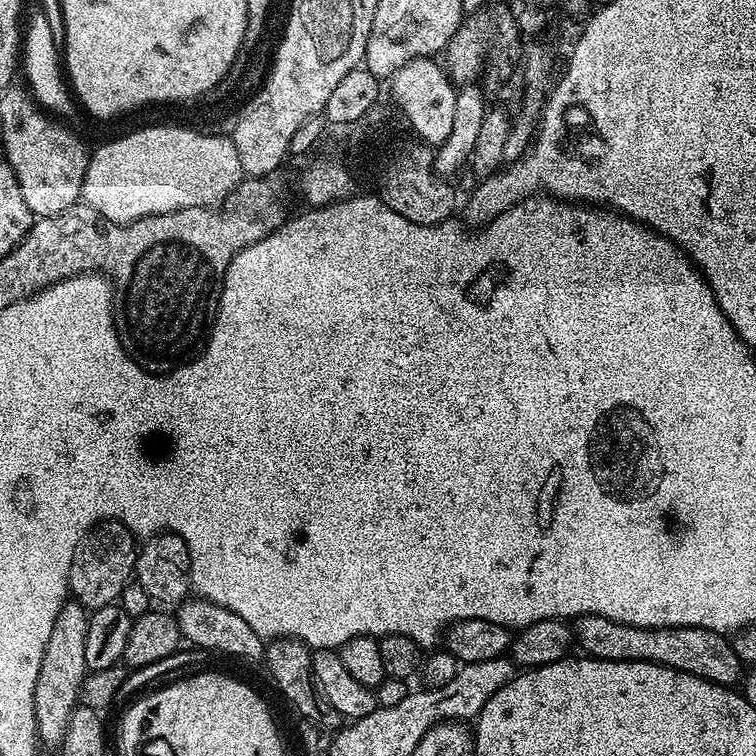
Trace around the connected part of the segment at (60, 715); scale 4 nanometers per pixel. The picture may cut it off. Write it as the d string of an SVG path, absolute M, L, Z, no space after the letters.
M65 602L50 630L50 642L46 642L46 650L42 654L42 666L38 670L38 682L34 686L34 714L36 734L45 749L59 749L68 729L70 714L78 706L80 687L89 673L86 666L88 618L89 613L83 605Z

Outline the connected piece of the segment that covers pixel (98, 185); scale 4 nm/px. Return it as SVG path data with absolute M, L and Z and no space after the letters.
M159 127L157 129L150 129L149 132L142 132L134 136L131 133L124 135L117 135L111 138L104 145L101 146L97 152L93 151L88 157L88 169L86 170L86 178L84 185L80 191L83 203L89 204L94 210L98 210L98 214L102 214L110 222L115 224L133 224L135 220L141 220L147 216L154 214L166 214L174 210L186 210L187 208L211 208L215 209L217 206L223 204L225 198L235 190L236 185L242 179L240 170L240 163L238 162L238 150L234 150L231 139L227 135L214 135L212 138L203 138L203 136L196 136L190 132L171 131L169 127Z

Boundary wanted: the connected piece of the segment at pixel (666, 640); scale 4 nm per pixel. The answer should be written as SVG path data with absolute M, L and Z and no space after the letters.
M582 616L574 624L574 640L584 647L587 655L597 660L648 660L652 664L665 664L668 668L677 668L680 672L689 672L701 676L715 684L732 686L741 679L742 661L734 654L732 641L727 635L706 630L705 628L632 628L629 624L619 624L610 618L601 616Z

